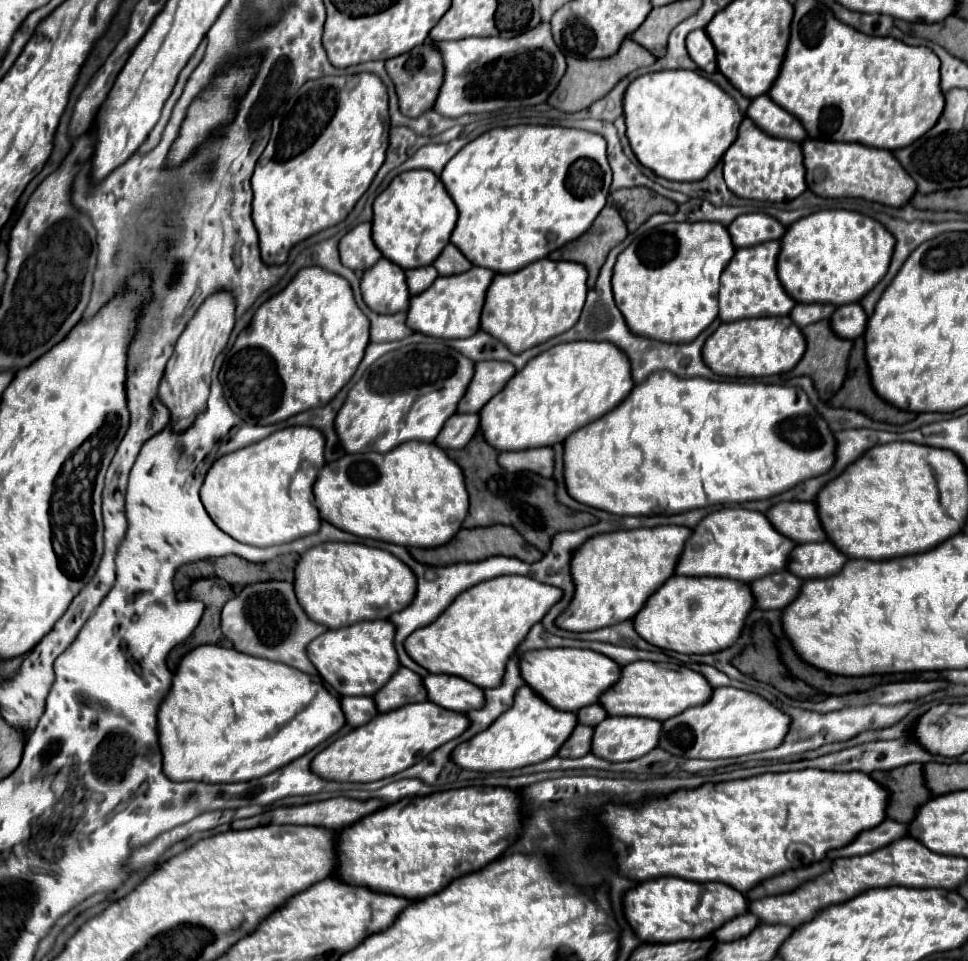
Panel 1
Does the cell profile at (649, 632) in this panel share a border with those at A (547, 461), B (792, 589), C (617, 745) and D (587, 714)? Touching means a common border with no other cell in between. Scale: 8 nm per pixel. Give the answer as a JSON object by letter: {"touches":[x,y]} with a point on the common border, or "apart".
{"A":"apart","B":{"touches":[752,595]},"C":"apart","D":"apart"}

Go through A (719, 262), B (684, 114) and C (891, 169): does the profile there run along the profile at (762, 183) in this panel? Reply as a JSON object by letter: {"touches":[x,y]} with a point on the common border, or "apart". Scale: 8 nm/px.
{"A":"apart","B":{"touches":[734,140]},"C":{"touches":[804,165]}}

